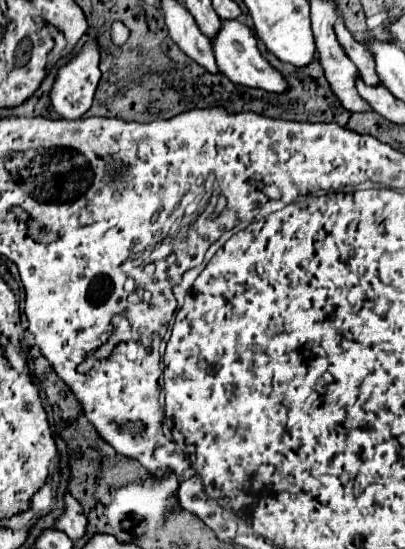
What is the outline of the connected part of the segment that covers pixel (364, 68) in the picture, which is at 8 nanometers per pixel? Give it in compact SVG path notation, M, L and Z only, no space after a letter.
M341 18L335 22L335 34L337 34L337 40L343 46L345 54L349 56L349 60L357 66L361 80L365 84L379 84L379 76L375 74L375 64L373 64L371 56L367 54L363 44L351 36L351 32L345 28Z

